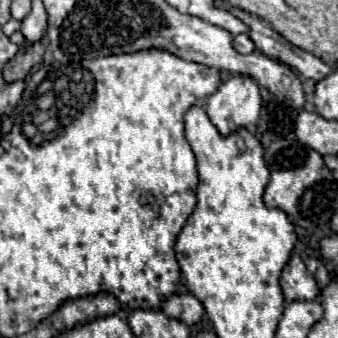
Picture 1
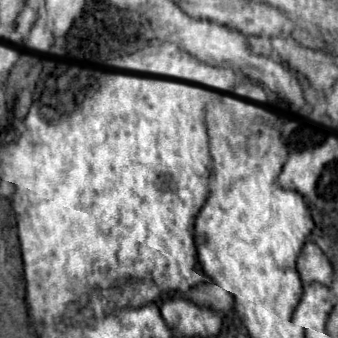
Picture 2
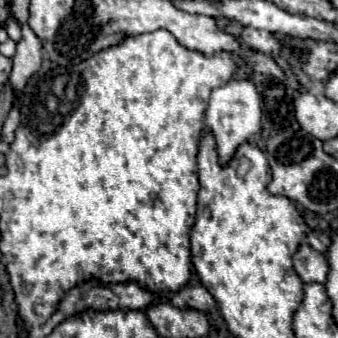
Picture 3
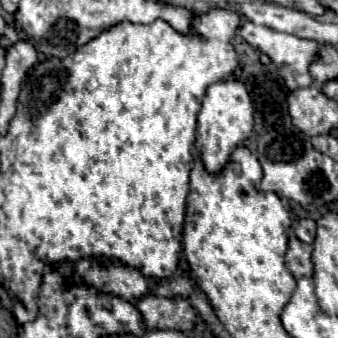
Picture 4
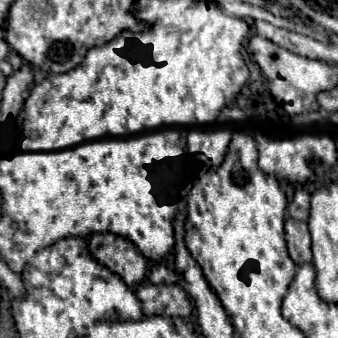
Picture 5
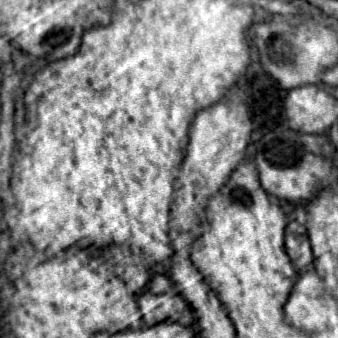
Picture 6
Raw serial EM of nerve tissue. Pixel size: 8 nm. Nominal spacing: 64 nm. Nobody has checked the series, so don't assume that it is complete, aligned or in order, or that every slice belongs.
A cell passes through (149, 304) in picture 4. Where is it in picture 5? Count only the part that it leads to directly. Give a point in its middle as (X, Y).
(156, 300)

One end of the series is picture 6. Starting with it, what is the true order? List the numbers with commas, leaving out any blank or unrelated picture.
6, 5, 4, 3, 2, 1

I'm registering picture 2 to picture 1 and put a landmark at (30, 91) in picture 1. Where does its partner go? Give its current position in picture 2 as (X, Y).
(49, 71)

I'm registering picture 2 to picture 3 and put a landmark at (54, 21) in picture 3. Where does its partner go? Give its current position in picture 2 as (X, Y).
(64, 22)

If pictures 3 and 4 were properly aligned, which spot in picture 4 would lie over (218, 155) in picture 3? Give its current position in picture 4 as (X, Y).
(211, 149)

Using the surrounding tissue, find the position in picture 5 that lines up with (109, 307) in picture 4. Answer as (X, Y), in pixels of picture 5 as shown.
(108, 295)

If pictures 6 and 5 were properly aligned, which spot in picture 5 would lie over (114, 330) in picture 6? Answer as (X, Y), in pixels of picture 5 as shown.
(113, 319)

